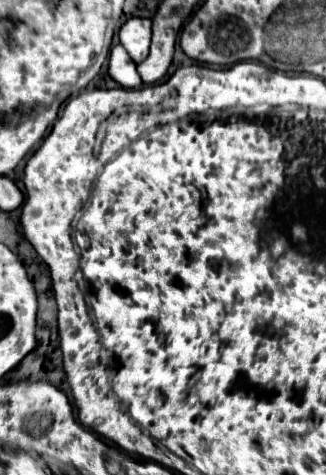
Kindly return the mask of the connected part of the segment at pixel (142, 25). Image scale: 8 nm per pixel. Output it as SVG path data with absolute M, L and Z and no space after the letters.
M130 18L120 28L120 44L126 48L130 58L140 64L150 50L150 38L152 38L152 22L148 18Z

